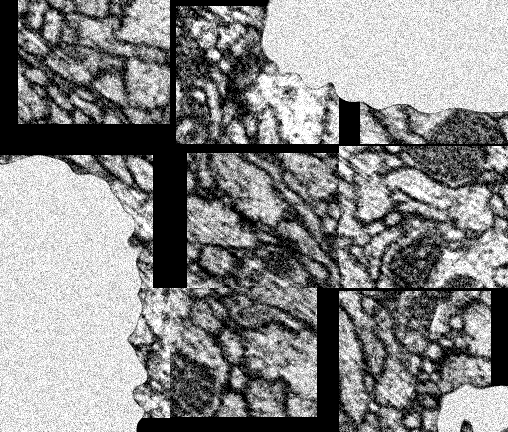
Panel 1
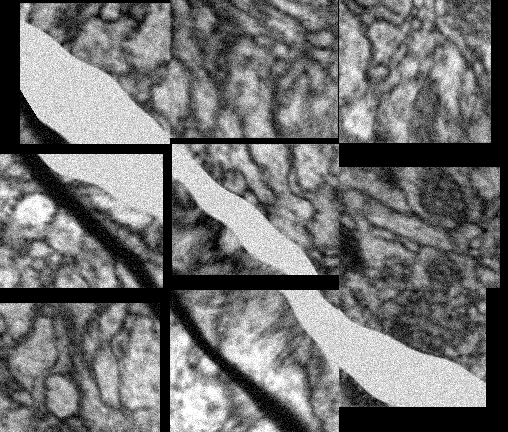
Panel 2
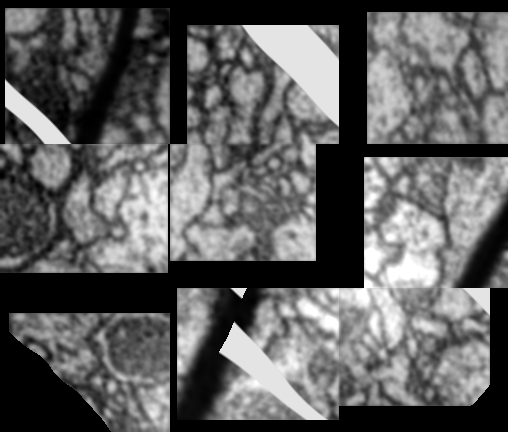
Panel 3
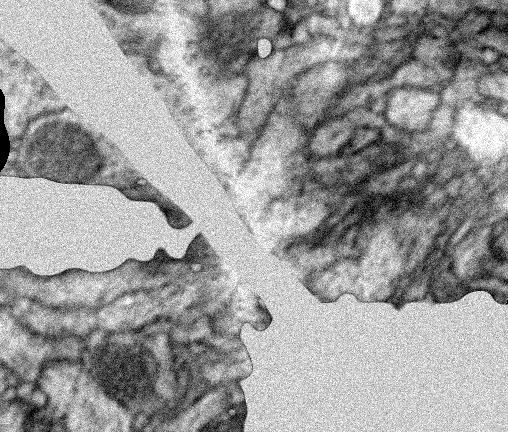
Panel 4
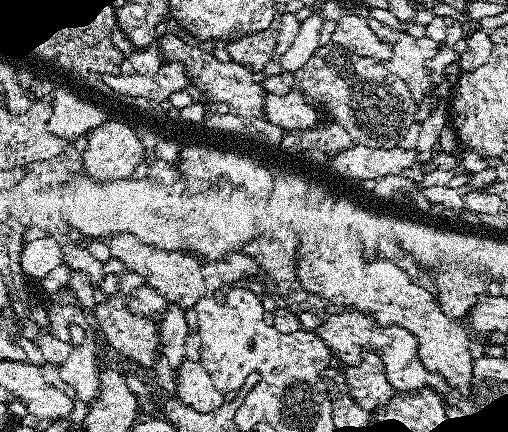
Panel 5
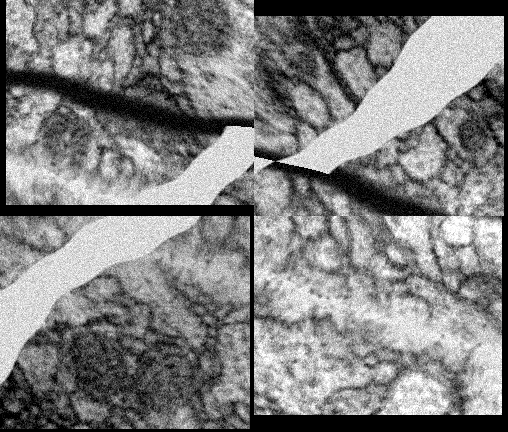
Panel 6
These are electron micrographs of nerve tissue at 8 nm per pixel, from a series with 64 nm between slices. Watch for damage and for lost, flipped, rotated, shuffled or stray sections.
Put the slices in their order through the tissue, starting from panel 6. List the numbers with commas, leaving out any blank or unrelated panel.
6, 4, 1, 3, 5, 2

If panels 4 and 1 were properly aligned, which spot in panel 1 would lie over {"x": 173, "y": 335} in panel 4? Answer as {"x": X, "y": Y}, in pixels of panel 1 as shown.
{"x": 362, "y": 242}

